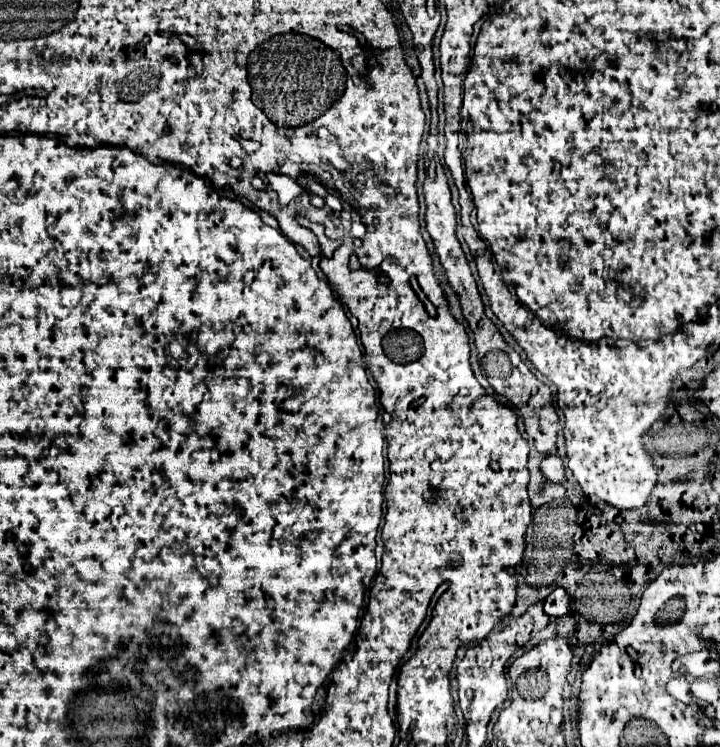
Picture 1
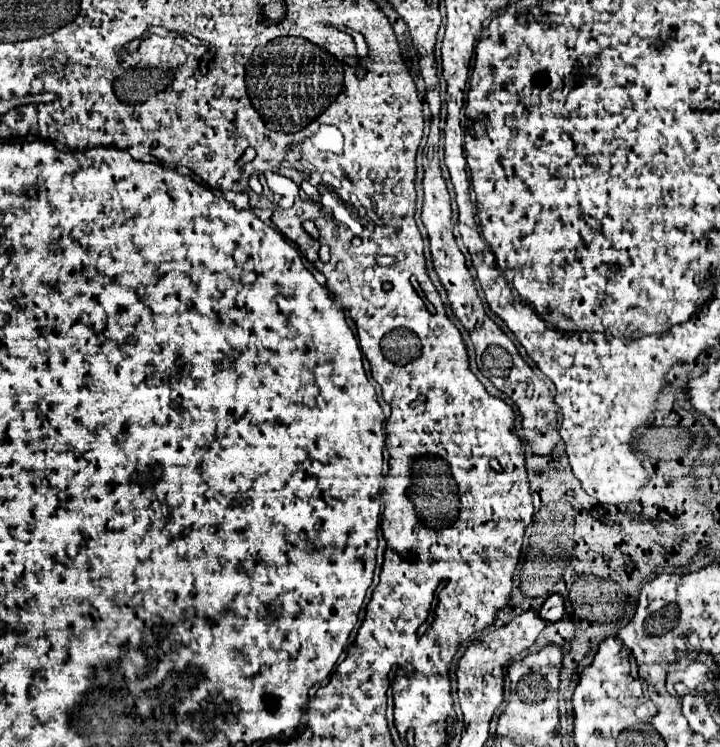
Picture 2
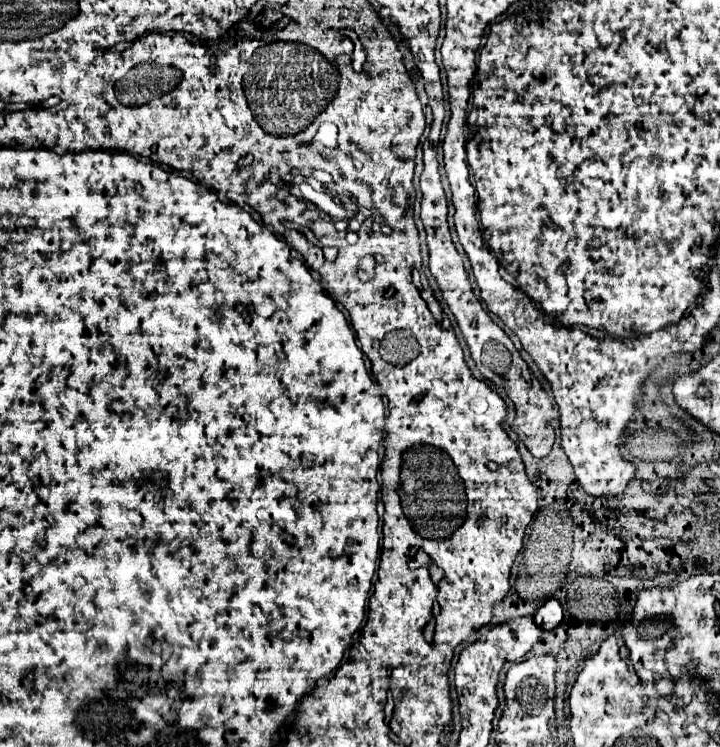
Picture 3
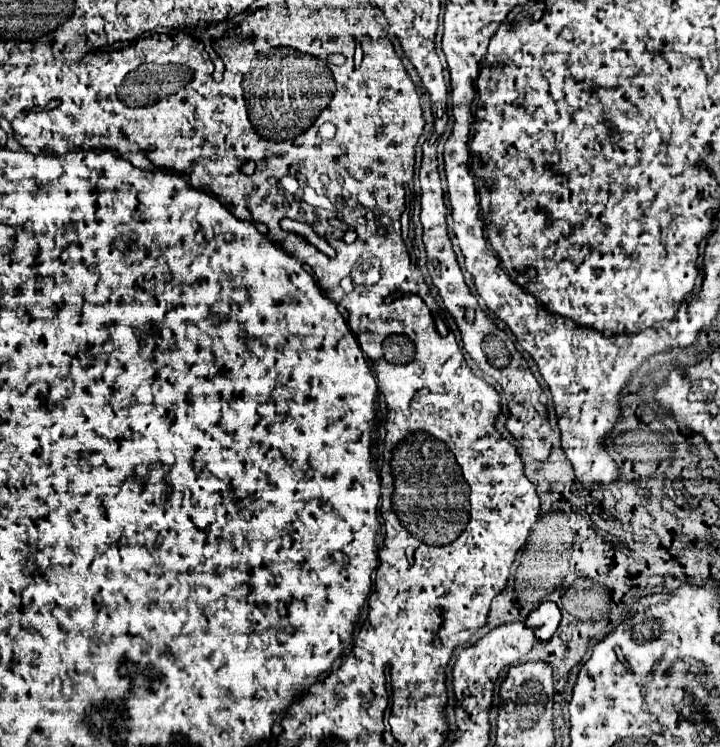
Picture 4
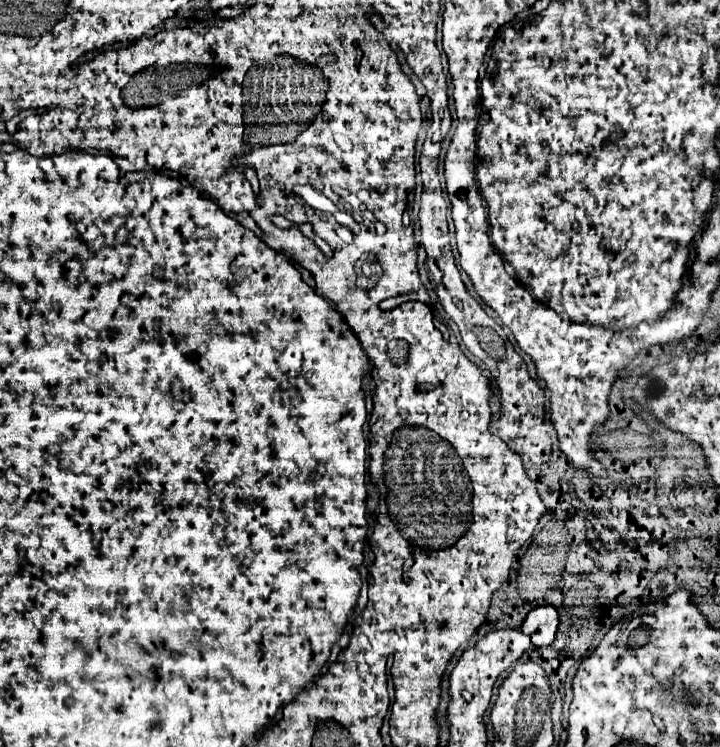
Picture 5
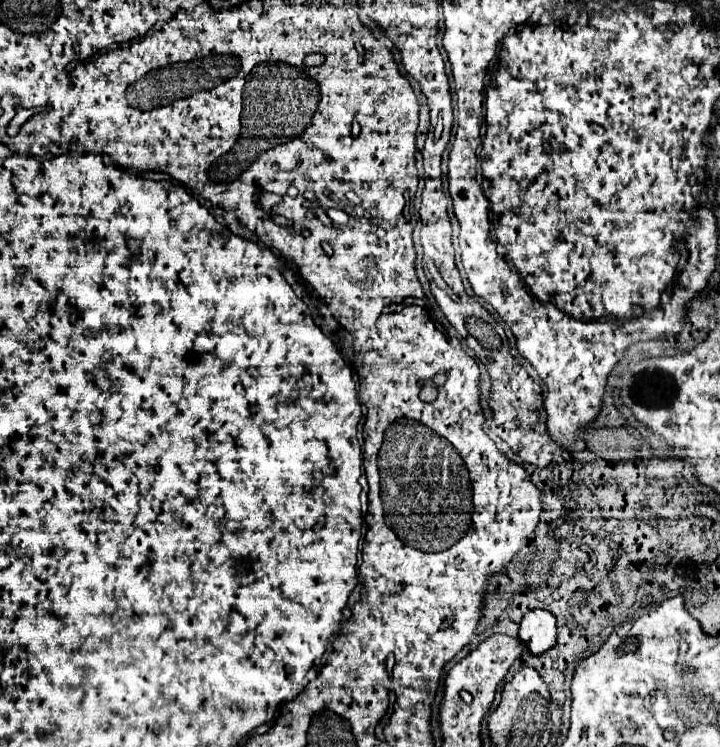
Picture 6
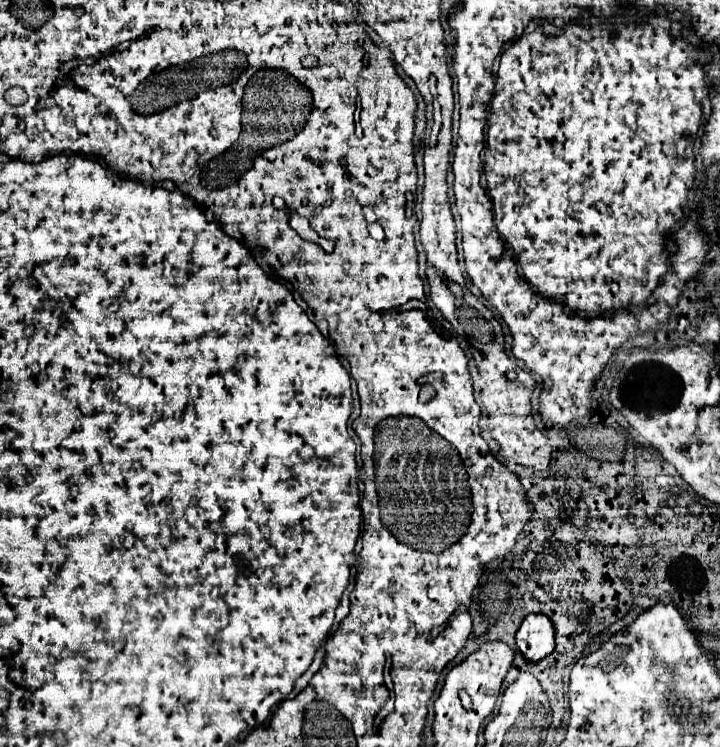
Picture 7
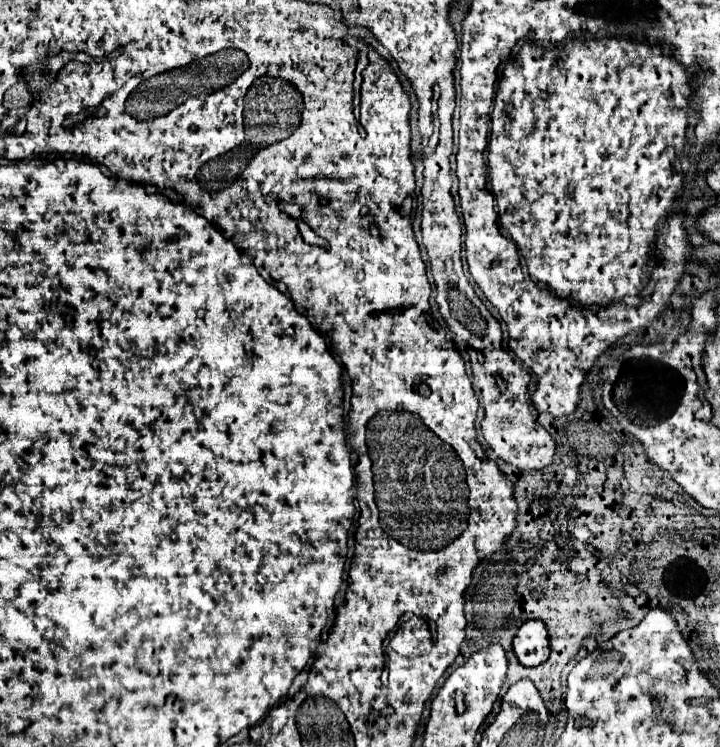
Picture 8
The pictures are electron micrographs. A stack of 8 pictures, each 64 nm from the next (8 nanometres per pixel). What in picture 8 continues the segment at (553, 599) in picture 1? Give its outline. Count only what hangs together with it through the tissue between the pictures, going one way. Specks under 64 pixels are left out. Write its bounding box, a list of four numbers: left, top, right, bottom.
[512,620,550,666]

